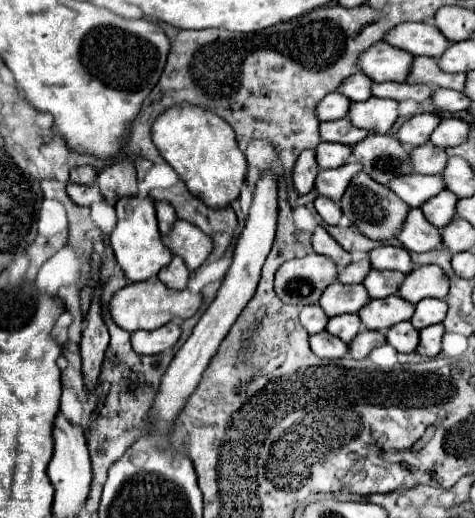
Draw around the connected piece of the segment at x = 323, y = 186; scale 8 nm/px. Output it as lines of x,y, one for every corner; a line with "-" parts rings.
348,163
338,169
322,169
316,177
316,189
320,195
330,197
338,203
346,191
346,187
354,179
354,175
358,175
360,171
362,171
360,163

